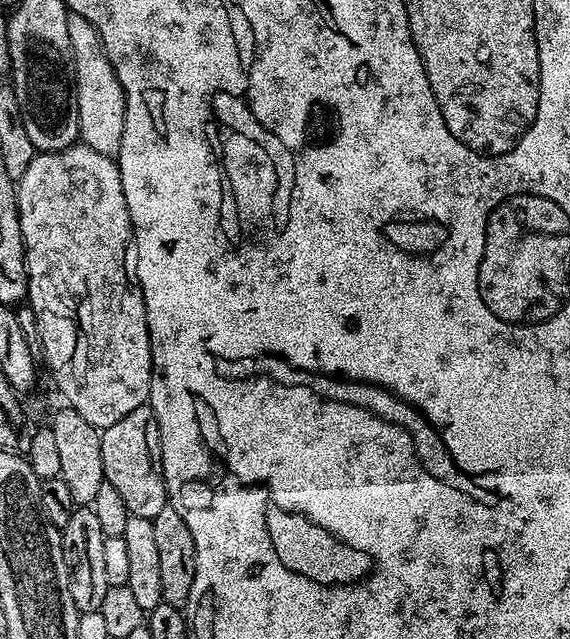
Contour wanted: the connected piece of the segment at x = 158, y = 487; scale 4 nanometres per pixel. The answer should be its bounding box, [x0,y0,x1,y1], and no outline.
[101,404,168,519]

